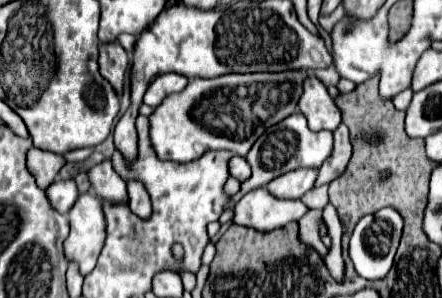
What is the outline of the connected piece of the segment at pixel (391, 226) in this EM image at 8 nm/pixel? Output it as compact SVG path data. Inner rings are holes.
M382 208L380 212L368 214L362 220L358 220L358 224L350 236L350 260L352 260L358 276L362 276L366 280L382 280L386 276L386 272L390 272L394 254L396 254L396 248L400 242L402 226L404 226L402 216L394 208Z

